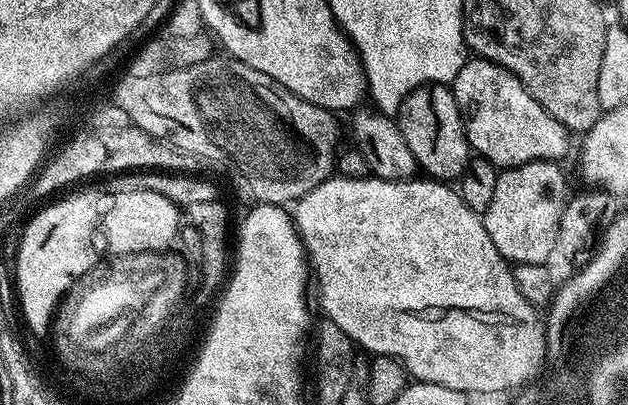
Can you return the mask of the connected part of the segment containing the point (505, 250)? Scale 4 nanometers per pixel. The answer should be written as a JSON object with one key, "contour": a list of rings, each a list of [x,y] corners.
{"contour":[[[533,161],[527,165],[516,165],[513,169],[502,169],[496,179],[496,192],[492,195],[492,203],[488,203],[486,212],[481,214],[484,227],[488,231],[488,239],[496,243],[496,251],[514,265],[524,263],[546,263],[551,259],[550,252],[558,249],[558,224],[562,214],[562,206],[567,200],[566,177],[562,174],[561,164],[552,161]]]}

